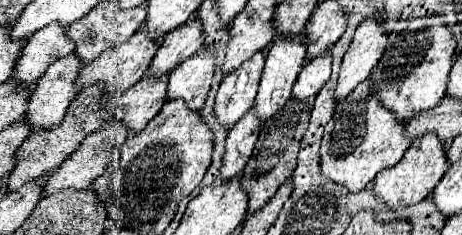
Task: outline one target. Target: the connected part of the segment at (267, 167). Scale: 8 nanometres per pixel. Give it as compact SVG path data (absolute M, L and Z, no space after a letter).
M288 100L288 104L284 108L280 108L280 112L272 120L268 120L268 124L262 126L258 142L254 146L254 154L250 156L244 172L240 174L240 186L248 194L246 218L254 216L294 172L300 140L308 126L308 114L310 114L310 104L298 102L298 100Z

